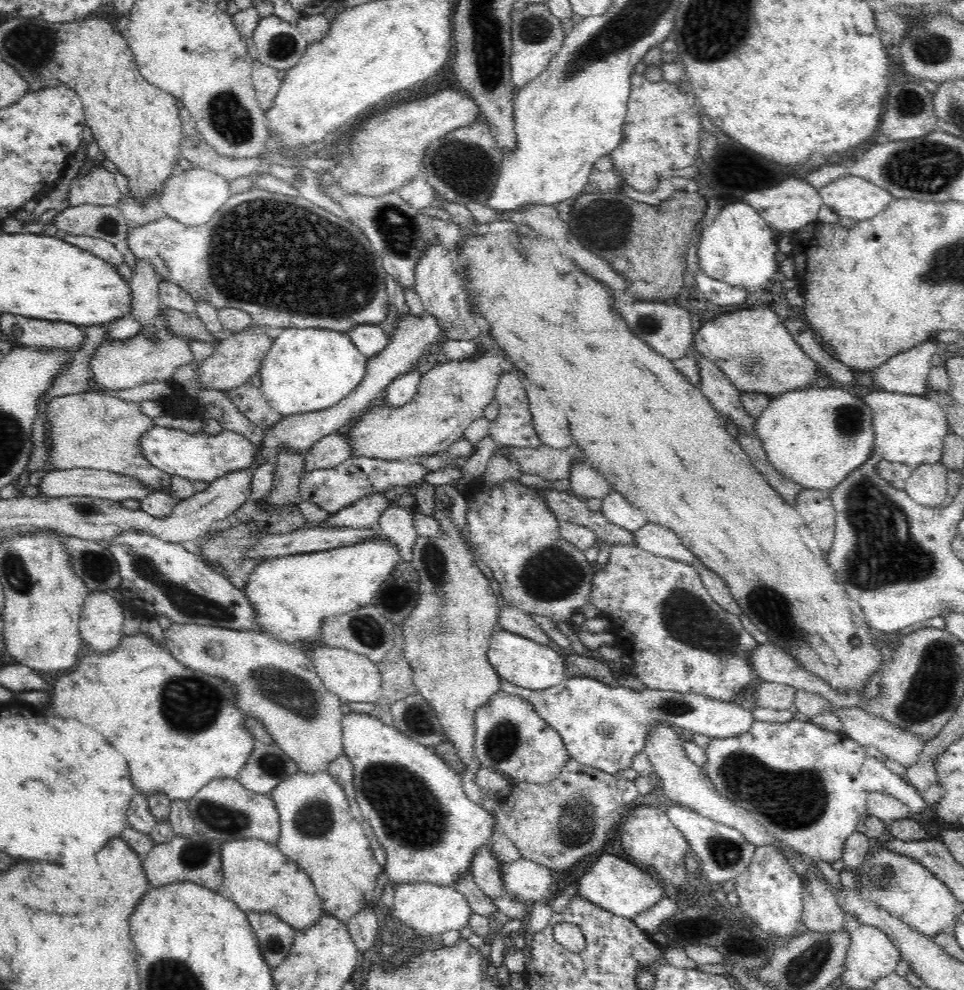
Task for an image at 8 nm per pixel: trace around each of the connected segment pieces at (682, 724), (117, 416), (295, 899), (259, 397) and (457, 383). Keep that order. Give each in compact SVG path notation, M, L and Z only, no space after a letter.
M568 677L557 686L545 690L528 690L512 685L512 682L501 680L501 691L508 694L518 695L526 701L532 703L536 713L560 734L571 758L591 766L598 770L603 770L608 774L616 775L618 771L631 767L631 762L636 754L640 754L646 746L648 730L652 724L662 724L673 726L683 734L705 734L710 738L730 738L744 734L750 730L755 721L752 711L733 702L710 699L702 694L680 693L672 690L632 690L618 686L613 688L600 680L590 677Z
M86 391L58 396L48 403L47 420L52 439L49 470L90 468L136 478L156 490L171 486L172 476L148 463L140 448L140 438L154 428L152 418L142 413L140 404L125 402L105 393Z
M238 839L221 844L223 884L218 891L244 912L276 914L295 931L316 926L325 912L311 879L298 864L280 852L276 844L260 839Z
M251 382L232 390L230 400L250 422L264 430L272 428L283 418L269 406L261 387Z
M490 332L482 334L477 348L473 357L437 363L424 373L416 397L404 407L384 404L361 414L347 435L351 439L352 456L411 461L414 457L440 454L465 437L470 424L483 417L484 410L494 400L498 380L504 373L502 362L506 359L504 349Z

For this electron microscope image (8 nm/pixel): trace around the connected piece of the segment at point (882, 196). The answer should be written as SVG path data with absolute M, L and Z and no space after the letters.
M852 175L828 183L820 190L820 196L839 218L853 218L857 222L874 218L893 200L887 190Z

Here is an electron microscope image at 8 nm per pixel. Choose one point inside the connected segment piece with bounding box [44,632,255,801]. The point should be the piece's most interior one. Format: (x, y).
(179, 729)

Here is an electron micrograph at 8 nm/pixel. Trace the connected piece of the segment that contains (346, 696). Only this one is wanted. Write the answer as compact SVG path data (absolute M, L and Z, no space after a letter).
M316 643L310 647L310 657L326 689L340 697L342 702L374 703L380 700L383 692L381 672L377 663L372 662L368 657L351 650Z

